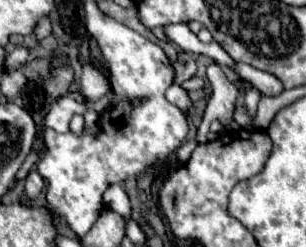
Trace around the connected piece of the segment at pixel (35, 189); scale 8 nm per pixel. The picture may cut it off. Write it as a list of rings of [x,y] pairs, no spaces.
[[[33,170],[33,172],[29,172],[29,176],[27,176],[27,180],[25,180],[25,190],[23,190],[23,196],[27,198],[27,200],[35,200],[37,196],[39,196],[39,192],[43,190],[43,178]]]

